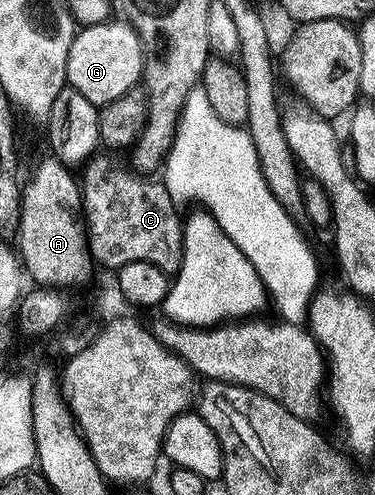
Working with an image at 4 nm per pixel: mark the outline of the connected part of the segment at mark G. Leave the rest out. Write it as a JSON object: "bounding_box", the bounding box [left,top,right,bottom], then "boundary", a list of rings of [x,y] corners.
{"bounding_box":[68,21,147,109],"boundary":[[[107,21],[95,27],[82,27],[72,45],[72,53],[68,53],[68,87],[86,97],[92,105],[99,109],[107,107],[112,101],[120,101],[143,82],[146,73],[147,52],[142,46],[142,39],[135,33],[129,22],[114,23]]]}

